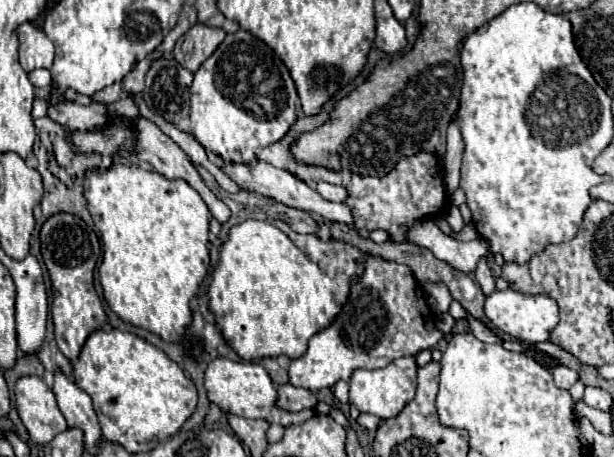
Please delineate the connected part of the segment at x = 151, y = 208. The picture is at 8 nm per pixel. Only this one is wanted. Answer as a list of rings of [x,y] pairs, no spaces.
[[[120,161],[104,171],[92,167],[84,173],[84,199],[94,225],[102,233],[104,257],[98,277],[108,307],[126,323],[148,329],[164,341],[178,341],[192,317],[190,299],[196,295],[210,265],[208,221],[211,214],[206,203],[184,179],[166,179],[158,171],[144,171],[138,165]]]

